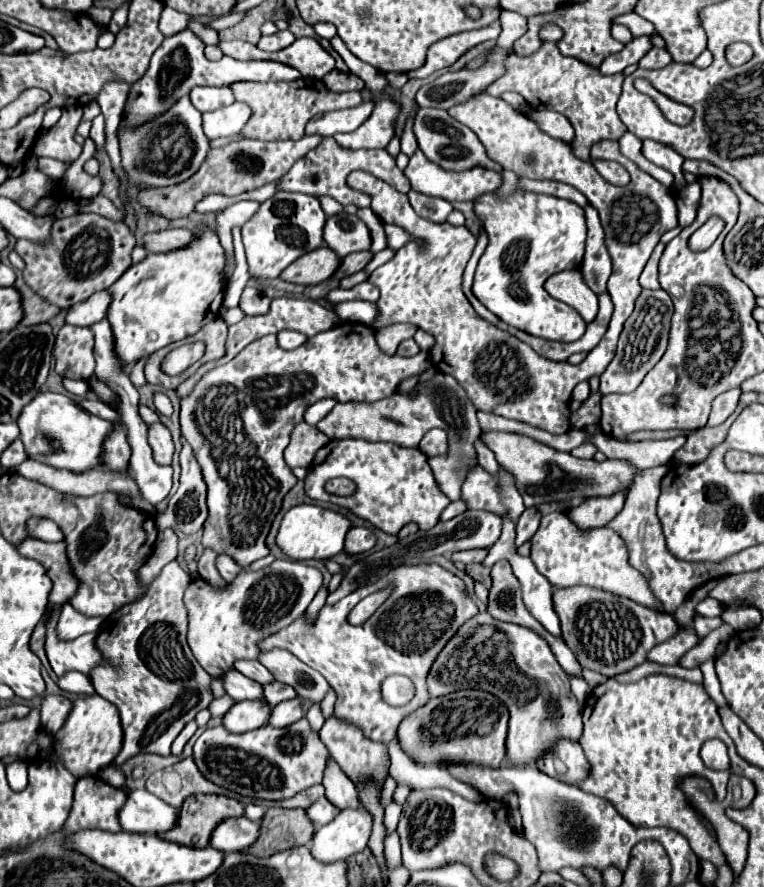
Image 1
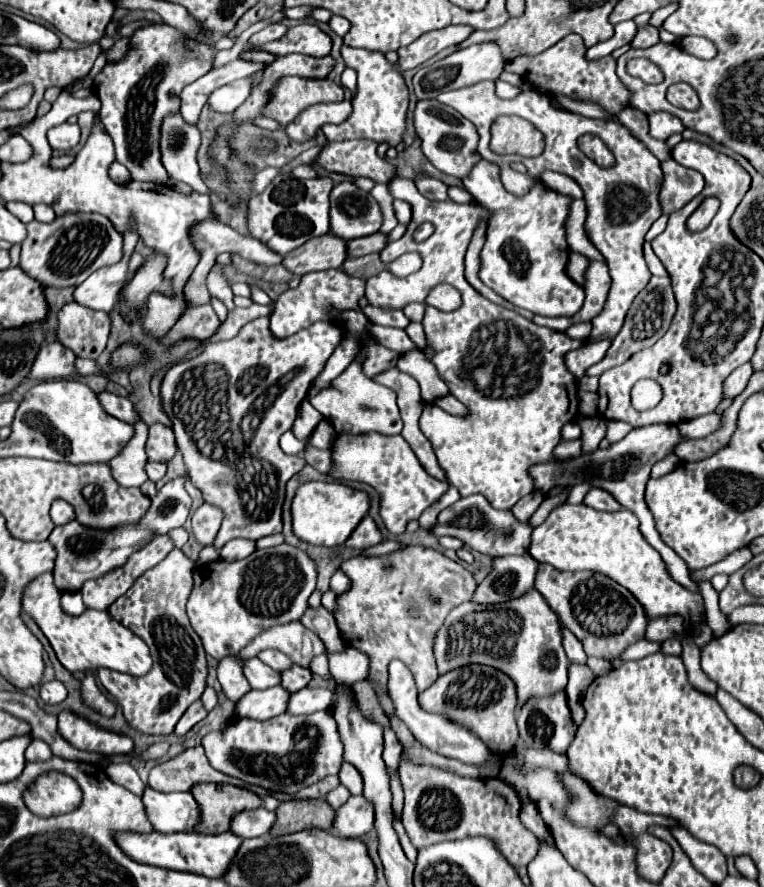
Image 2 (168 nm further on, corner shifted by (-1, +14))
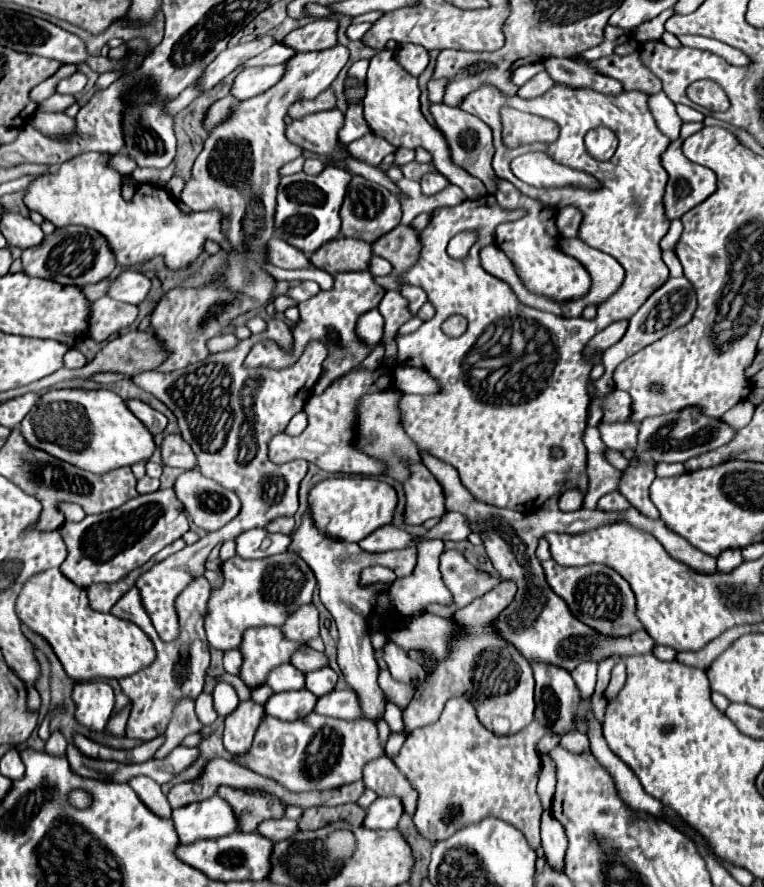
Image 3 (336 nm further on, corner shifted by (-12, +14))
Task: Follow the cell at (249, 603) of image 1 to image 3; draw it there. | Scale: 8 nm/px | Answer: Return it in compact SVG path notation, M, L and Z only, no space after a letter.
M292 550L262 560L244 560L234 556L222 564L224 584L212 590L204 628L212 648L238 650L240 640L248 628L282 626L284 620L304 604L312 604L316 576L308 564Z

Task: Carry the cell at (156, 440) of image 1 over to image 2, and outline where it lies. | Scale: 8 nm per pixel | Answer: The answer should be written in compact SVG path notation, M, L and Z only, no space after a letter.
M153 424L149 428L149 438L147 438L145 450L147 450L147 456L151 462L169 462L177 452L173 430L163 424Z

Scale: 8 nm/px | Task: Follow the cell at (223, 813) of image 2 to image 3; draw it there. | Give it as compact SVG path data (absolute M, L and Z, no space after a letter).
M220 786L218 796L232 804L236 818L240 818L240 832L254 832L262 820L282 818L284 814L284 806L276 796L268 796L258 790L236 790Z

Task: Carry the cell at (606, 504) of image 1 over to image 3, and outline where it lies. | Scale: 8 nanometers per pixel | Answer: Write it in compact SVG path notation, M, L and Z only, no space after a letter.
M610 492L598 500L598 510L604 510L604 512L622 512L628 508L630 504L620 492Z

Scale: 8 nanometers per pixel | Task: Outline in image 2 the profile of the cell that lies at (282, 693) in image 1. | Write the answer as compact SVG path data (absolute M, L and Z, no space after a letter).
M291 666L289 670L285 670L281 674L281 686L285 690L289 690L291 694L305 688L311 680L311 670L309 668L303 668L303 666Z

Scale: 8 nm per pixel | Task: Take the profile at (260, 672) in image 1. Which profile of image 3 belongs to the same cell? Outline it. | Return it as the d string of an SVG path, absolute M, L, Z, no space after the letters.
M302 646L292 654L290 664L294 668L300 668L300 672L310 672L310 670L324 668L326 666L326 656L316 652L316 650L312 650L312 648L308 648L308 646Z

